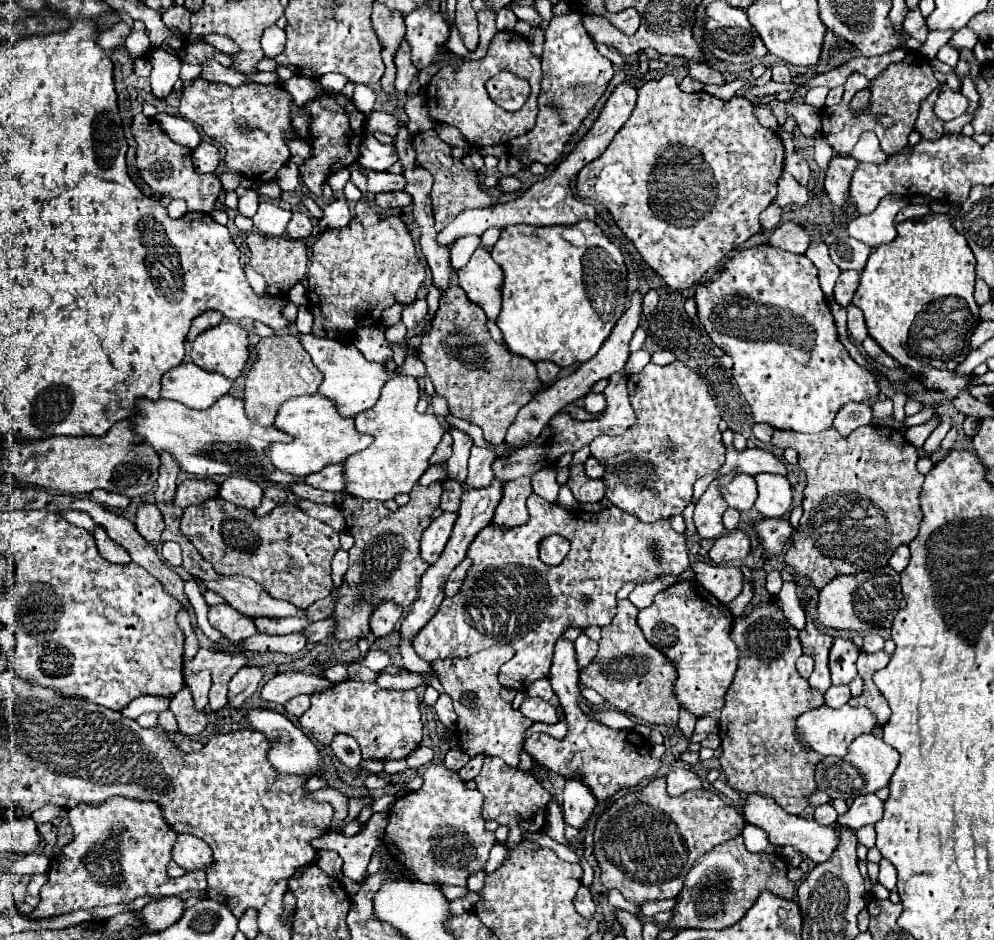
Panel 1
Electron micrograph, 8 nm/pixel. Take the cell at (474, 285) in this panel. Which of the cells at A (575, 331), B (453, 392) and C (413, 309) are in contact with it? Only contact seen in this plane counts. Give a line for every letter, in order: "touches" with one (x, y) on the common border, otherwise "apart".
A: touches (501, 283)
B: touches (472, 300)
C: apart

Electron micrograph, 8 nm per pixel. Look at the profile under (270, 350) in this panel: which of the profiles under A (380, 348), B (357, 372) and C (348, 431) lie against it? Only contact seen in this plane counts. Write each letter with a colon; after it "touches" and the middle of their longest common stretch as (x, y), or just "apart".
A: apart
B: touches (312, 361)
C: touches (287, 400)

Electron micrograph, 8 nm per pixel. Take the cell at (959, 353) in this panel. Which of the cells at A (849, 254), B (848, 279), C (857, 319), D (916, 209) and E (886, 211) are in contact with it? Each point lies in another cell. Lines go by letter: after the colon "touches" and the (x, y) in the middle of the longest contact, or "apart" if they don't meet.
A: touches (865, 261)
B: touches (856, 288)
C: touches (863, 317)
D: touches (913, 218)
E: touches (890, 240)

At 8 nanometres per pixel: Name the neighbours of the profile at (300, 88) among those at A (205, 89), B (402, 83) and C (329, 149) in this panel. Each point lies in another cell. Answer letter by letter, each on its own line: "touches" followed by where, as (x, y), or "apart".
A: touches (286, 91)
B: apart
C: touches (312, 99)

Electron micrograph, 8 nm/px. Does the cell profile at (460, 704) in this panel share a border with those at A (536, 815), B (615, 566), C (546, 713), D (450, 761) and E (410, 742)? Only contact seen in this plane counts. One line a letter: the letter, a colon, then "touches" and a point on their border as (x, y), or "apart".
A: touches (503, 760)
B: touches (482, 650)
C: touches (525, 716)
D: touches (465, 752)
E: apart

